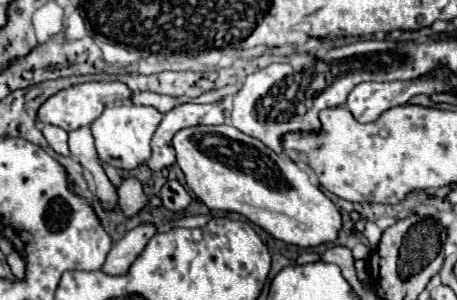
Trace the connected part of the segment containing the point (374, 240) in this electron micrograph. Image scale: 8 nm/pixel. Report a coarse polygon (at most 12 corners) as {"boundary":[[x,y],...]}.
{"boundary":[[367,221],[363,235],[371,247],[379,243],[381,229]]}

